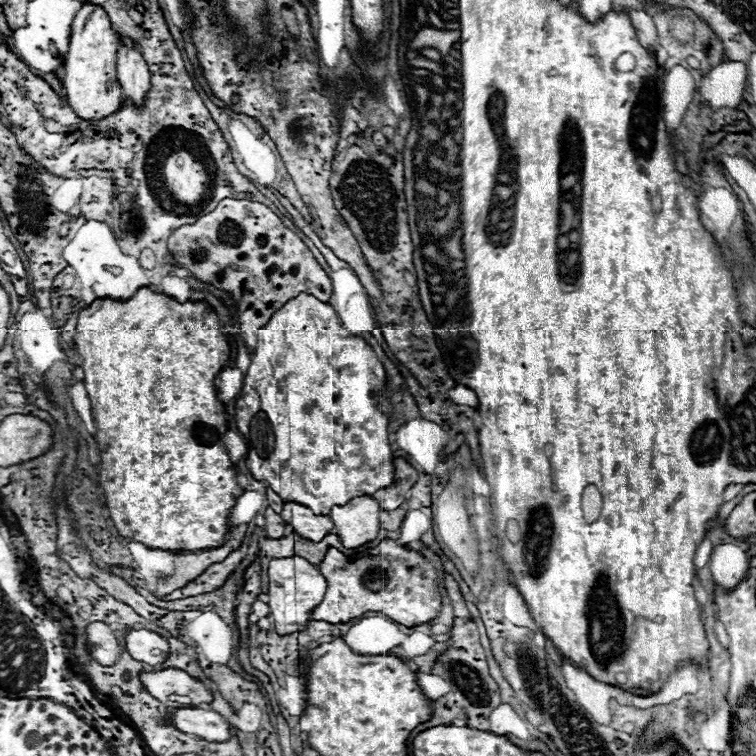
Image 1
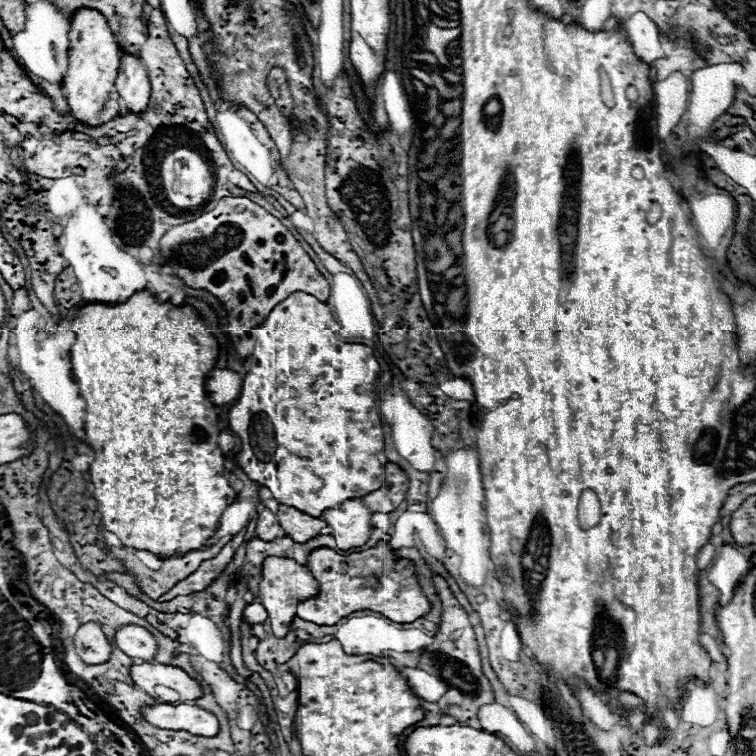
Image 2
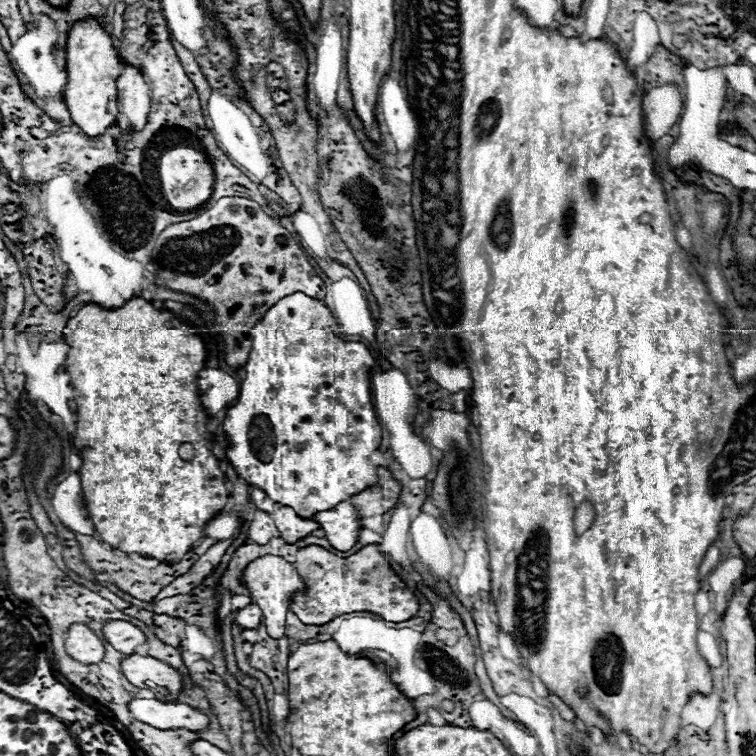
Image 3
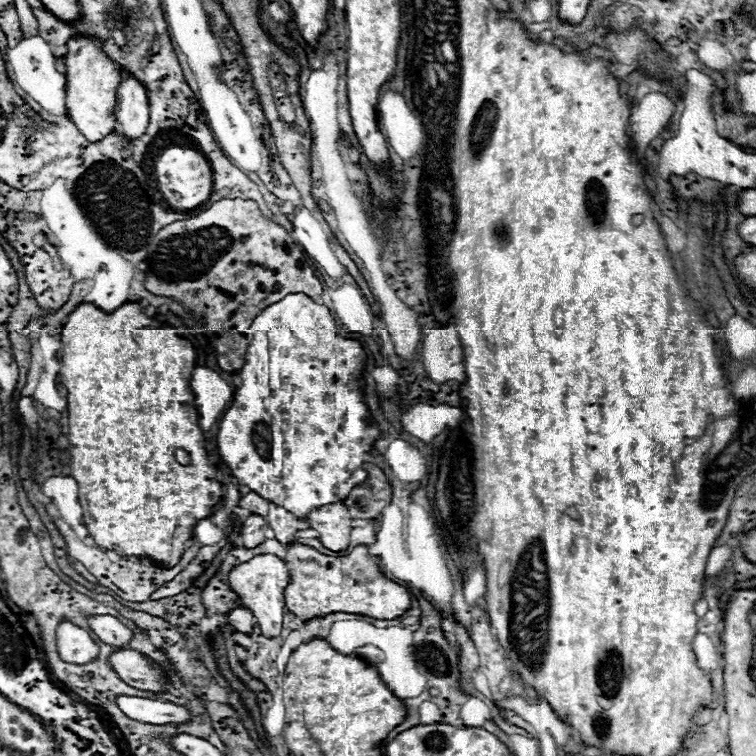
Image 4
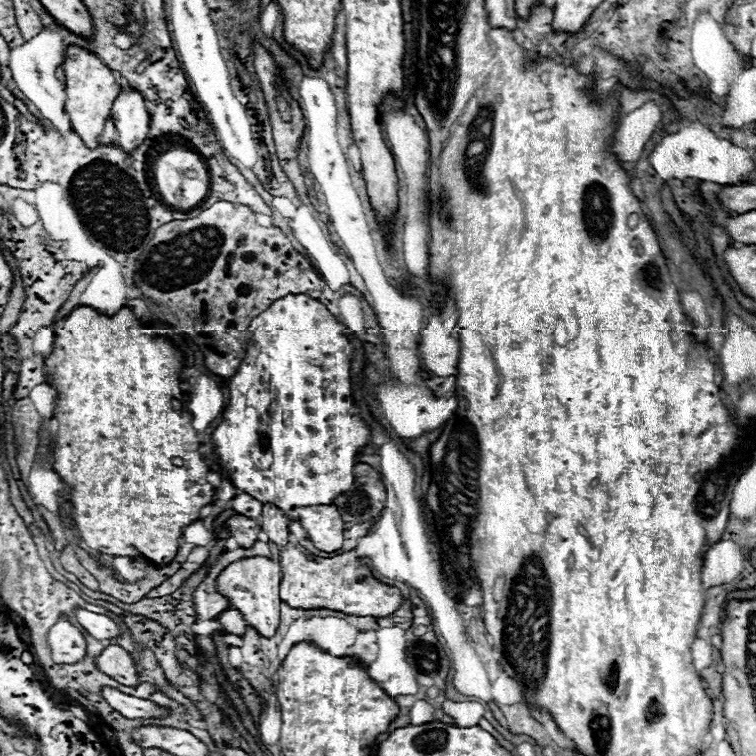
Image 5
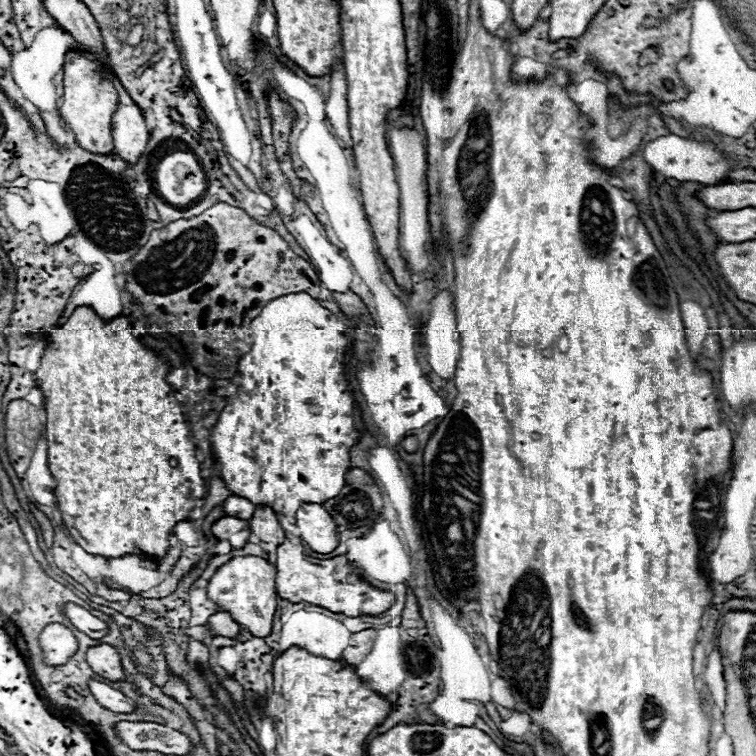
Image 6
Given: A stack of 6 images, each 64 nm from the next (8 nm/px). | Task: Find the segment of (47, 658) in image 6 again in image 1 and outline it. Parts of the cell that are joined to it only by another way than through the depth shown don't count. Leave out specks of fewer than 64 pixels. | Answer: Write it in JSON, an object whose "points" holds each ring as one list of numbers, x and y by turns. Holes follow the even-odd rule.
{"points":[[92,622,86,626,84,634,86,634,86,646,92,660,96,660,102,666,112,666,118,660,122,652,122,644,106,624]]}

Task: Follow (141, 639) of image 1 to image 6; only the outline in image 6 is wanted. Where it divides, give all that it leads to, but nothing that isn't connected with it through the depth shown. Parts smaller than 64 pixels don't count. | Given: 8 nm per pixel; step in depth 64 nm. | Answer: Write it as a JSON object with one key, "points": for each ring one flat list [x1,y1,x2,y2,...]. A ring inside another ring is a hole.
{"points":[[70,602,70,604,66,604,66,606,62,608,62,612,64,612,64,616,70,620,70,624,72,624,76,630,88,634,90,638,102,638,102,636,108,632,108,628,106,628,106,624,104,624,102,620,94,618,88,610,84,610,84,608,78,606,78,604,72,604,72,602]]}

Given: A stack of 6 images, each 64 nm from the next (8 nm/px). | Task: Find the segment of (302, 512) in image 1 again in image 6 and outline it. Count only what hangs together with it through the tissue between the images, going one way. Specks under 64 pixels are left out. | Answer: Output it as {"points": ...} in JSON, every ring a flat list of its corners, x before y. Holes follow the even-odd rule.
{"points":[[256,506,250,522,250,532,264,544,282,544,284,542,284,530,276,520,276,512,270,506]]}

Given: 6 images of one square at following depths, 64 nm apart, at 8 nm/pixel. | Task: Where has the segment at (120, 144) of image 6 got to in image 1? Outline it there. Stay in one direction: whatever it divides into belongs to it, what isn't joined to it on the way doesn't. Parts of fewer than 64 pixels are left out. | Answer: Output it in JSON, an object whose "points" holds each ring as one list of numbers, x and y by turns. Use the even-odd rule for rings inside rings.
{"points":[[120,44,118,48,118,84,126,102,142,106,150,90,150,70,136,46]]}

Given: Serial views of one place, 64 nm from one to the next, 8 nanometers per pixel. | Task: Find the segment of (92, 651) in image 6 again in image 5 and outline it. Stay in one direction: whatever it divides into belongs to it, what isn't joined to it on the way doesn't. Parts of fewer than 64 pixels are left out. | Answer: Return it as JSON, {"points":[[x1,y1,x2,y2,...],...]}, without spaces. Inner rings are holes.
{"points":[[116,644,106,646,102,650,102,654,96,658,96,668,100,672,108,674,110,678,114,678,120,684,126,684,126,686,140,684,138,674,136,674,136,668,132,664,132,658,128,656,126,650,122,650]]}

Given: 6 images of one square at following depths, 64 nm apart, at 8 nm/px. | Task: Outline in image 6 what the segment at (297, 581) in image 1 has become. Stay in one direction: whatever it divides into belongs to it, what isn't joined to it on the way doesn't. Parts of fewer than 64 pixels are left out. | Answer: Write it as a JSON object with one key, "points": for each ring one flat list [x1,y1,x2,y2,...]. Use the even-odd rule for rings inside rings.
{"points":[[238,556,228,560,214,572,214,576,208,580,206,596,216,604,218,610,228,612,242,630,248,630,252,636,264,638,272,630,272,618,278,598,274,576,276,576,274,564,268,564,264,558]]}

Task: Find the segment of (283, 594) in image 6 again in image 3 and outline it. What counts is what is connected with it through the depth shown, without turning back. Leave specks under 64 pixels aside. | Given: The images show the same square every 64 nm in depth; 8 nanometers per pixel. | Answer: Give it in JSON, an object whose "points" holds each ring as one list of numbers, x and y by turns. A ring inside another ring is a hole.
{"points":[[368,544,348,558,340,558,320,546,306,546,298,550,294,568,306,590,292,594,290,610,302,624,326,624,332,618,350,612,372,612,390,622,404,622,418,612,416,594,392,572,386,556,378,552,376,544],[310,548,316,548,316,552,308,552]]}

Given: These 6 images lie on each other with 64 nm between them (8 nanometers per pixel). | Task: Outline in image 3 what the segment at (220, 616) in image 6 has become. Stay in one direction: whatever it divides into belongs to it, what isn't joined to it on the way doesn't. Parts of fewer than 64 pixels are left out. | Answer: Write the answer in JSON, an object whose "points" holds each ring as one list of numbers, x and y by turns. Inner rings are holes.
{"points":[[249,604,245,608,234,612,234,624,246,630,254,630,262,620,262,612,256,604]]}

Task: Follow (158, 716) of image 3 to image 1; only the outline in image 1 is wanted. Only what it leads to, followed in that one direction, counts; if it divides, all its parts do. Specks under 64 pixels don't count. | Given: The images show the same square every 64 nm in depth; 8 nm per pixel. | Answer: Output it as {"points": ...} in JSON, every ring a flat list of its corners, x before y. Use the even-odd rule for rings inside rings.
{"points":[[188,706,188,708,170,708,170,712,172,712,170,724,176,726,180,732,196,734,196,736,200,736,204,740,212,740,212,742,222,742,222,740,228,740,228,736,230,736,228,724,214,710]]}

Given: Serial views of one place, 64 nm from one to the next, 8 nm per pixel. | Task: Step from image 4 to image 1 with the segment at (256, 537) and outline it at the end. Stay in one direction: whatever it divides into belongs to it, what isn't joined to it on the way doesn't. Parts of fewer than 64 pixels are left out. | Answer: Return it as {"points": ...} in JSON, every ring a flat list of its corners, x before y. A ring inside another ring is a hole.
{"points":[[272,508,264,510,264,520,266,520,266,524,264,524,266,538,284,538,284,536,292,534,292,528,288,528]]}

